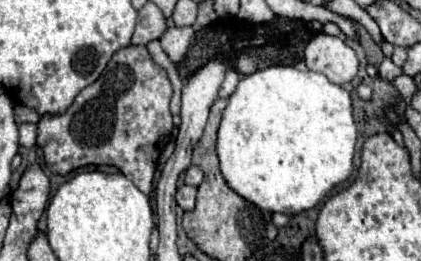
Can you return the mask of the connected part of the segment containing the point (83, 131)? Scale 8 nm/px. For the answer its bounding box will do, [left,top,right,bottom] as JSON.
[38,45,174,226]

